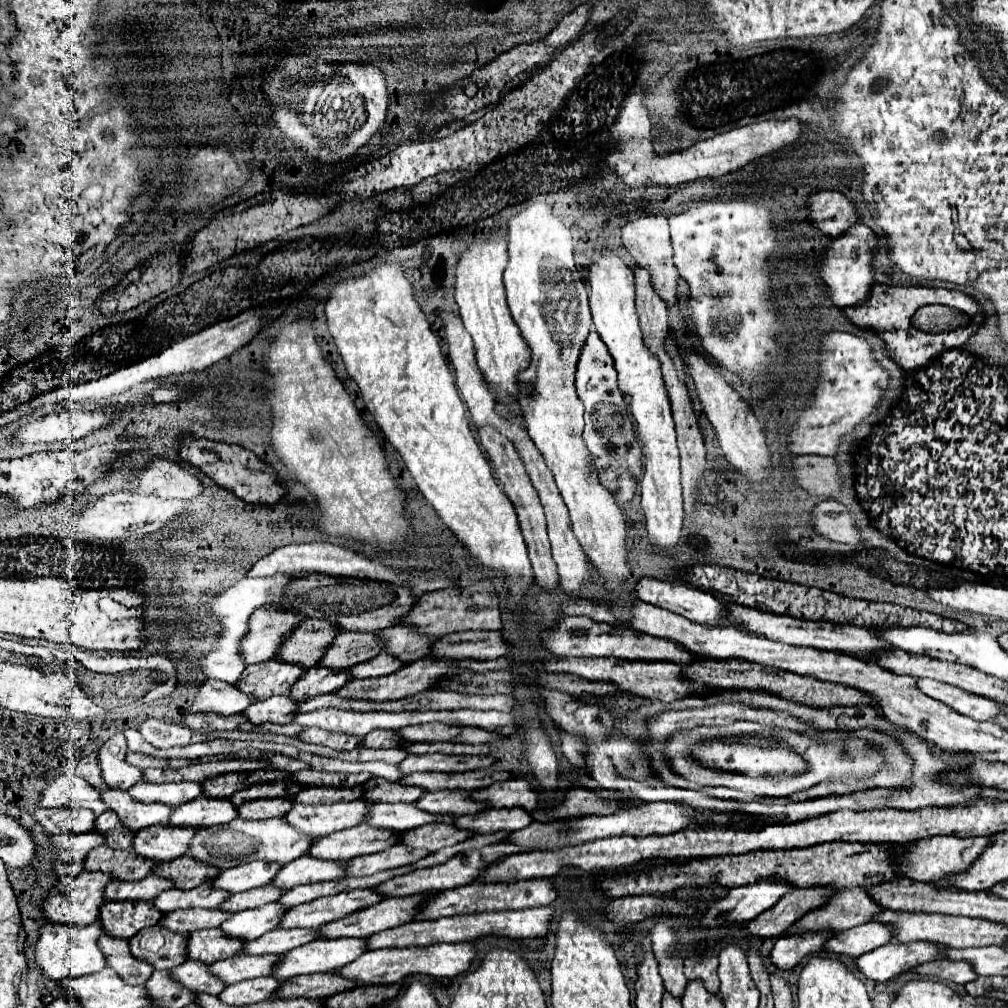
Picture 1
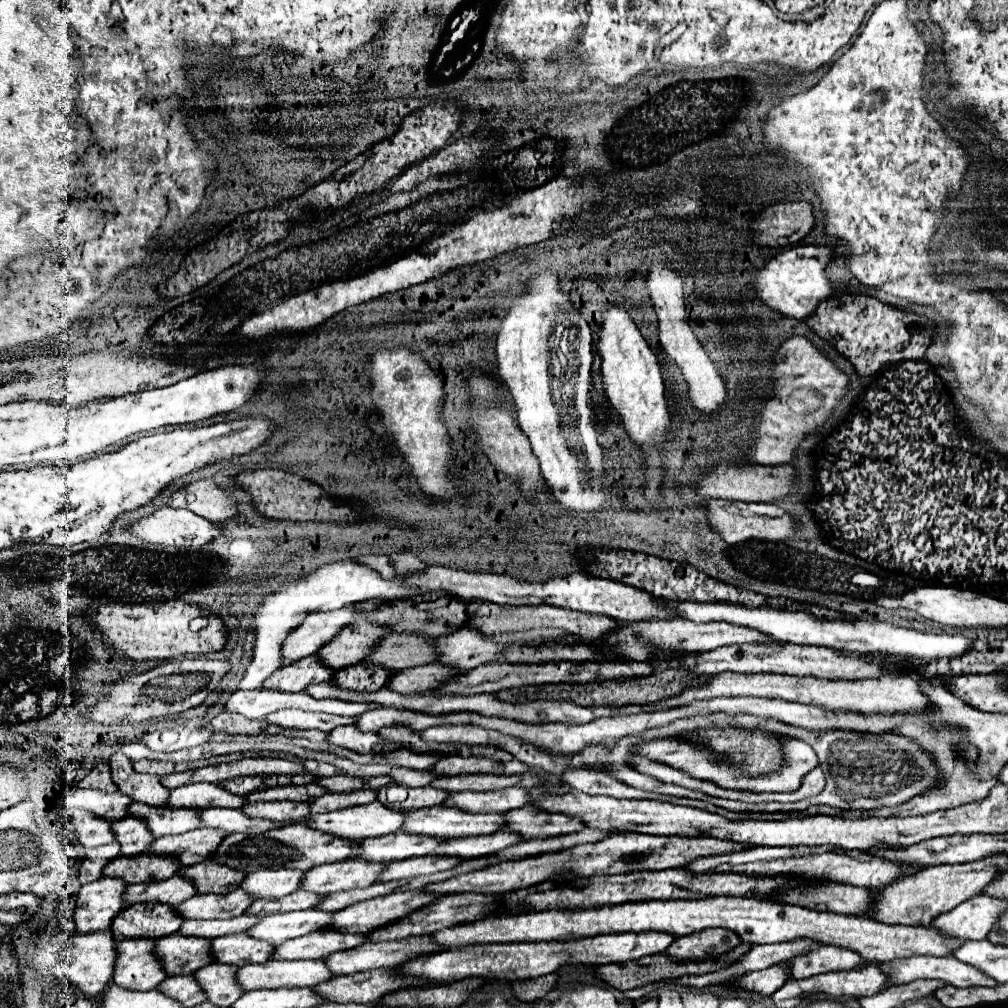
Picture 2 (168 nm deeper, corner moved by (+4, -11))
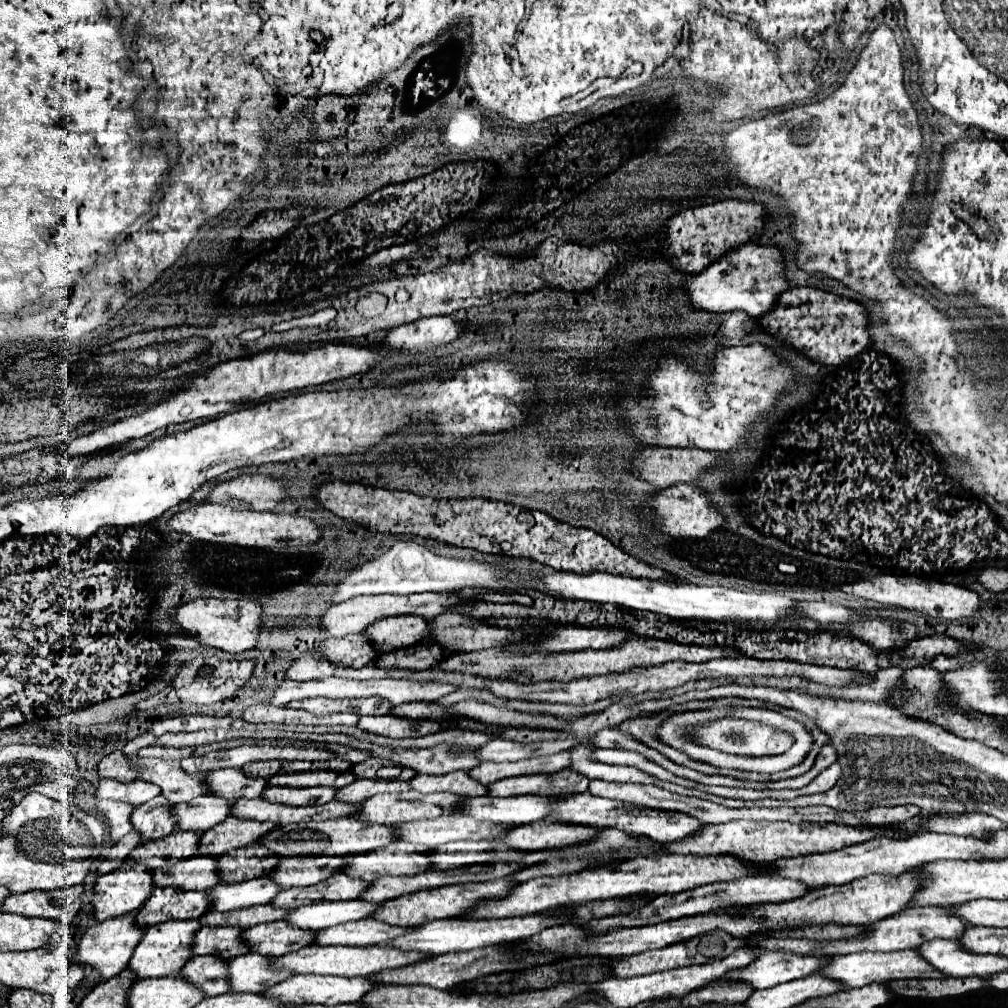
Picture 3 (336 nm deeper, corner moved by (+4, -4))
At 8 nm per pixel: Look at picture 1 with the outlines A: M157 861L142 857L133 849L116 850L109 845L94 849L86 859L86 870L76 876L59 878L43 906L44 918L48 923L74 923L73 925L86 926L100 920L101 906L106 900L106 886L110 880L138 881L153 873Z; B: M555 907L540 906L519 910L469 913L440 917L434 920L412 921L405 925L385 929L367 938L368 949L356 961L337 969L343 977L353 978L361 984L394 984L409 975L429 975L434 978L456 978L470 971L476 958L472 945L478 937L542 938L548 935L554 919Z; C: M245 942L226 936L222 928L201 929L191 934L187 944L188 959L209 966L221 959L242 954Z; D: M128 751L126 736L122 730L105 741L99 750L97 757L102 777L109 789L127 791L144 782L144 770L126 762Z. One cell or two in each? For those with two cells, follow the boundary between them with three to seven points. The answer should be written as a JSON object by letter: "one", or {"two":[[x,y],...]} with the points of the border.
{"A":{"two":[[86,870],[105,871],[112,879]]},"B":{"two":[[471,942],[435,942],[426,946],[411,945],[369,950]]},"C":"one","D":"one"}

